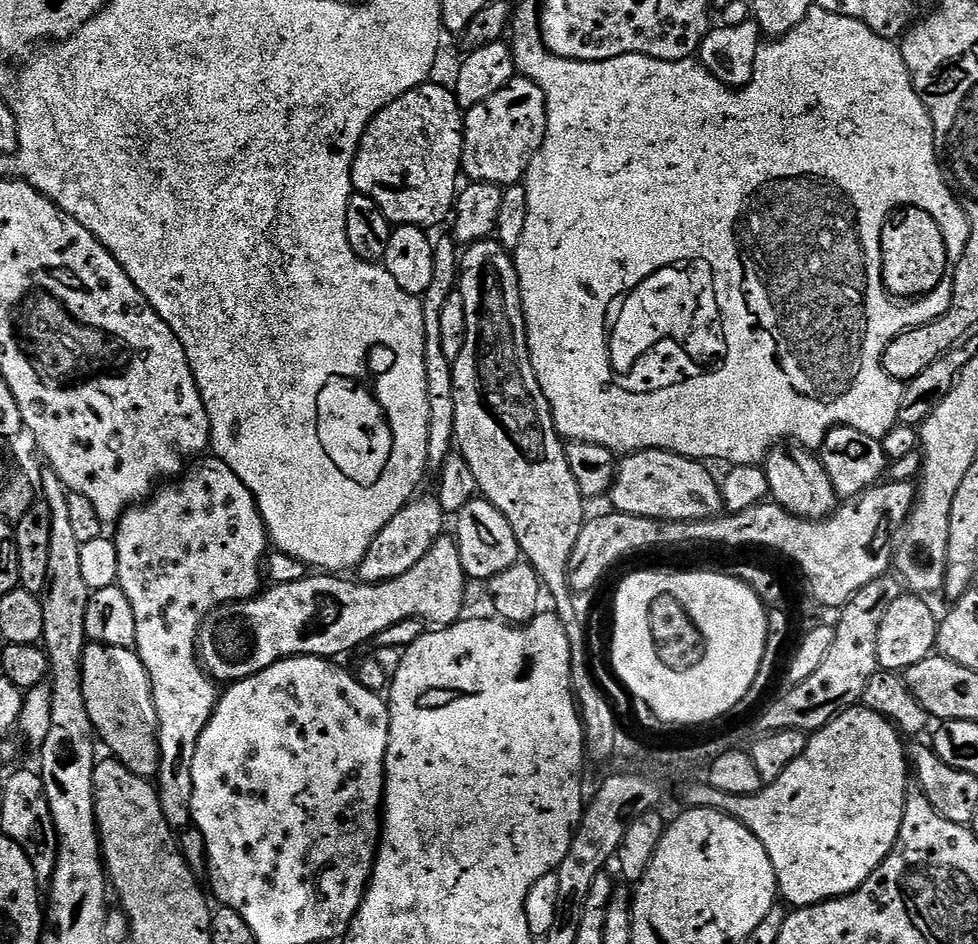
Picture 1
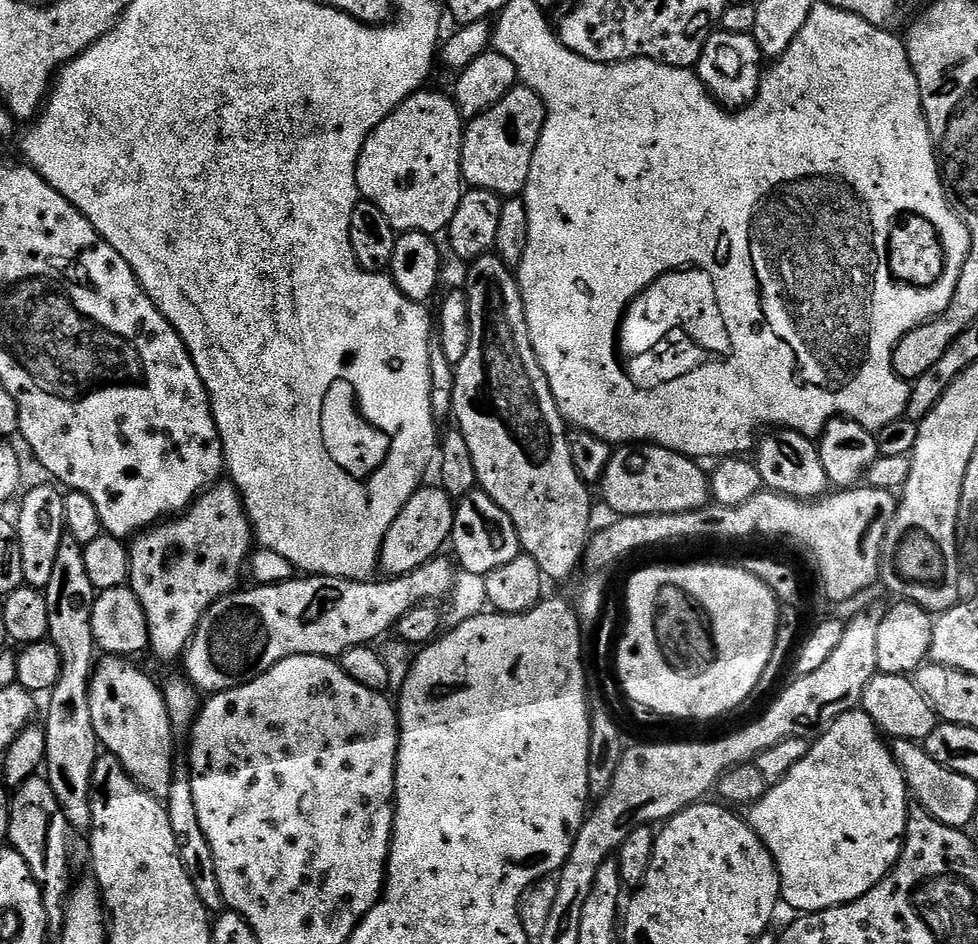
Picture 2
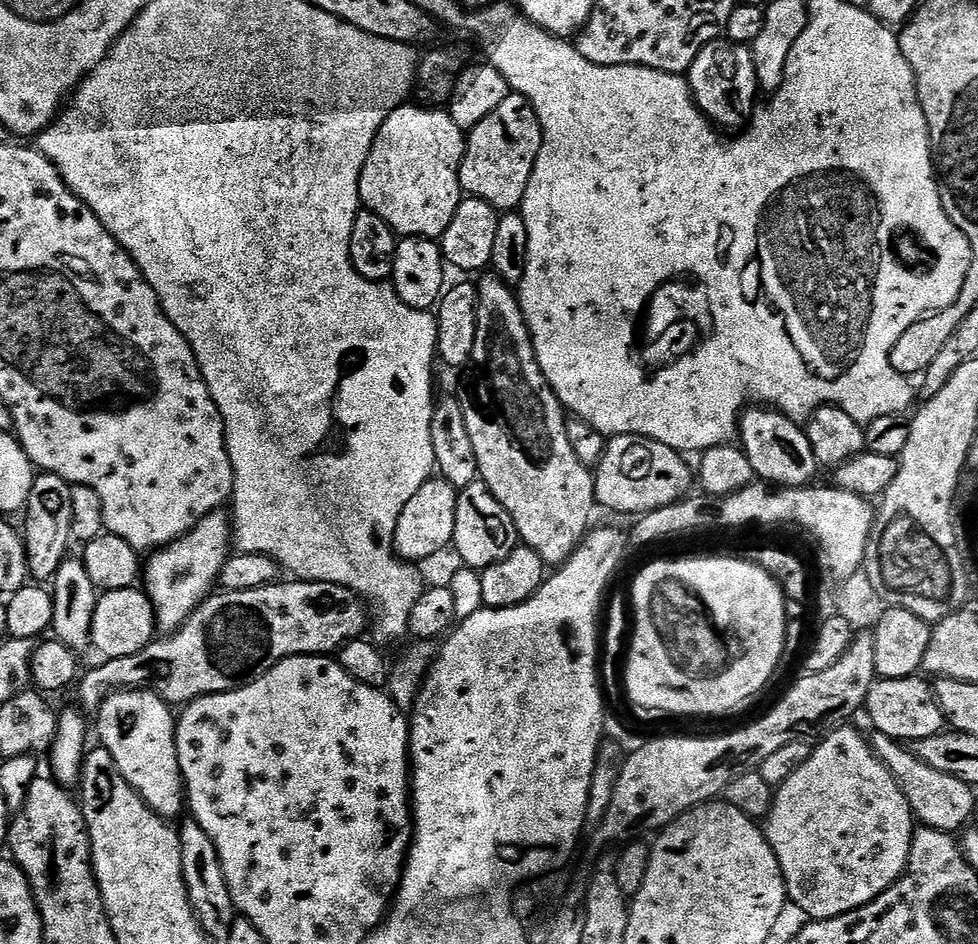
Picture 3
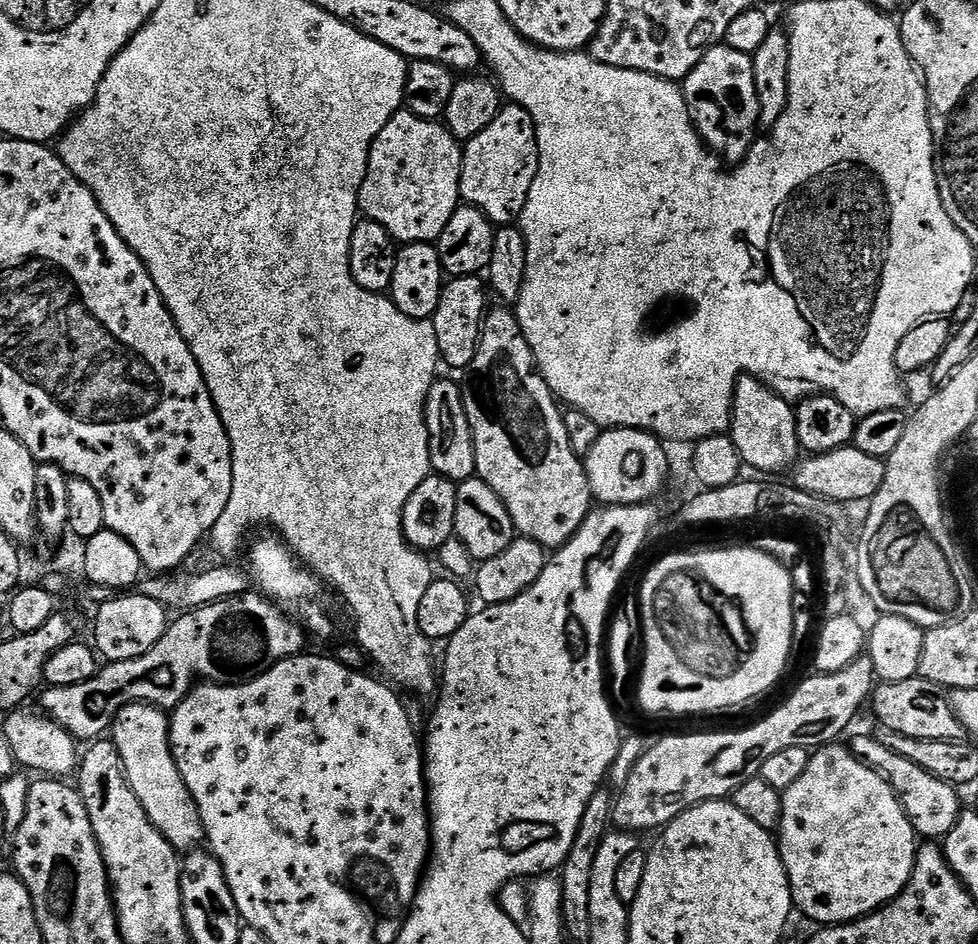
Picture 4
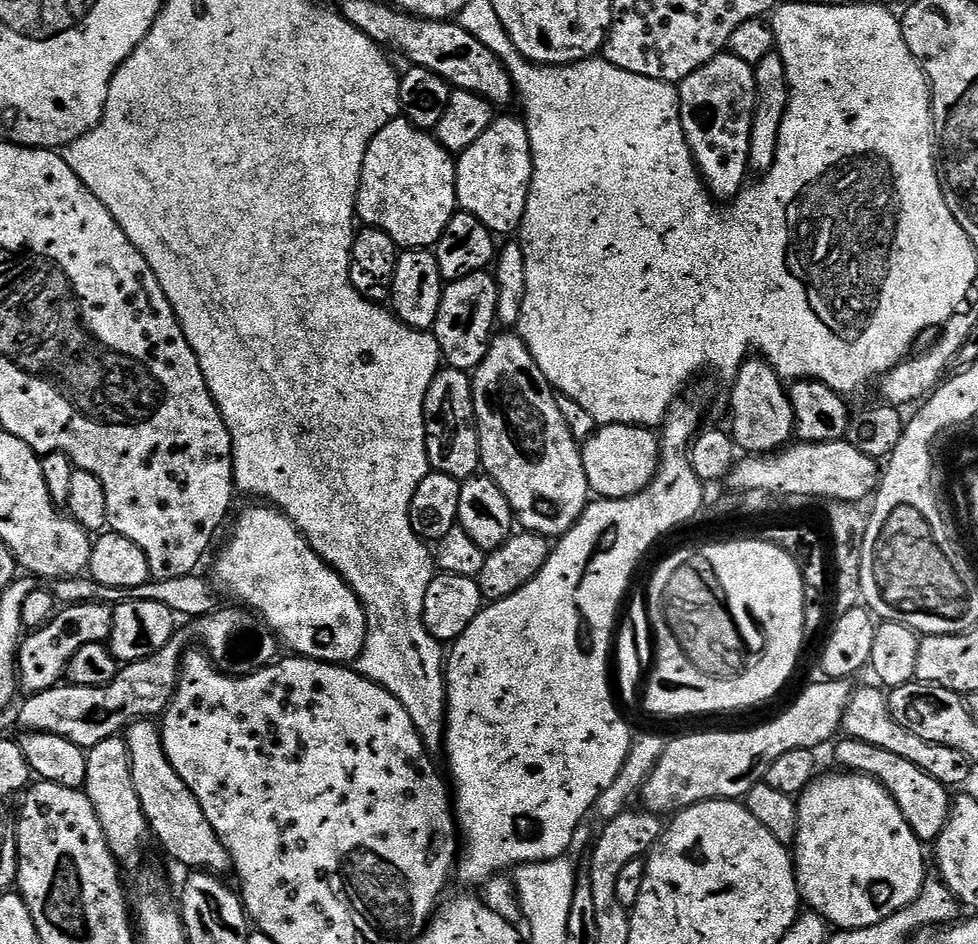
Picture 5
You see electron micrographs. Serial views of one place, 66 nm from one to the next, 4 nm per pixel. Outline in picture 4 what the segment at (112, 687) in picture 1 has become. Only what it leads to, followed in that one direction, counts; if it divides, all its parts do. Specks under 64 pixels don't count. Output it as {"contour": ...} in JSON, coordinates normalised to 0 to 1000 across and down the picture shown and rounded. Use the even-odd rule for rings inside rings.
{"contour":[[[128,746],[115,763],[112,783],[125,803],[133,837],[137,837],[141,850],[145,850],[145,858],[149,858],[149,867],[157,871],[181,904],[191,905],[203,899],[211,887],[202,854],[182,816],[182,807],[178,807],[173,766],[174,758],[169,751],[155,746]]]}

